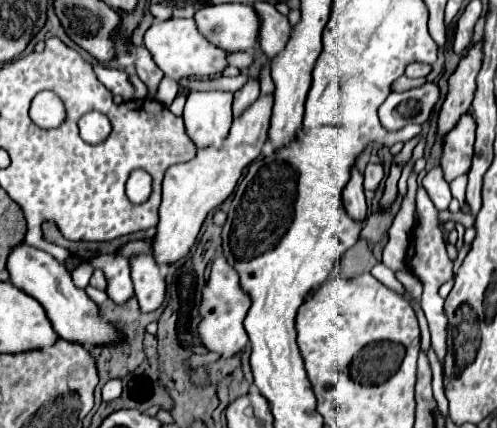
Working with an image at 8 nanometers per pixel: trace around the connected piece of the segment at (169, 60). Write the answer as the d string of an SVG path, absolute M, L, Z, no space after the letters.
M169 19L169 21L153 23L145 33L145 47L153 55L157 67L165 73L165 77L163 77L163 81L159 85L157 97L155 97L165 107L169 107L173 103L173 99L175 99L175 95L179 91L179 81L181 79L213 77L217 73L223 73L223 69L229 65L227 63L229 51L219 49L217 45L213 45L205 37L201 37L195 19Z

